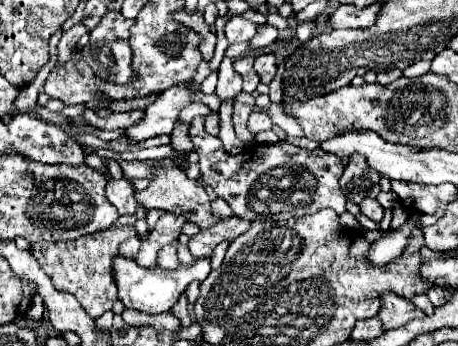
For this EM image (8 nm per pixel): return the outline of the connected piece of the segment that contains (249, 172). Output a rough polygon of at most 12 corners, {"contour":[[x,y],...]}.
{"contour":[[194,117],[206,185],[236,217],[346,211],[344,165],[290,143],[238,155]]}

